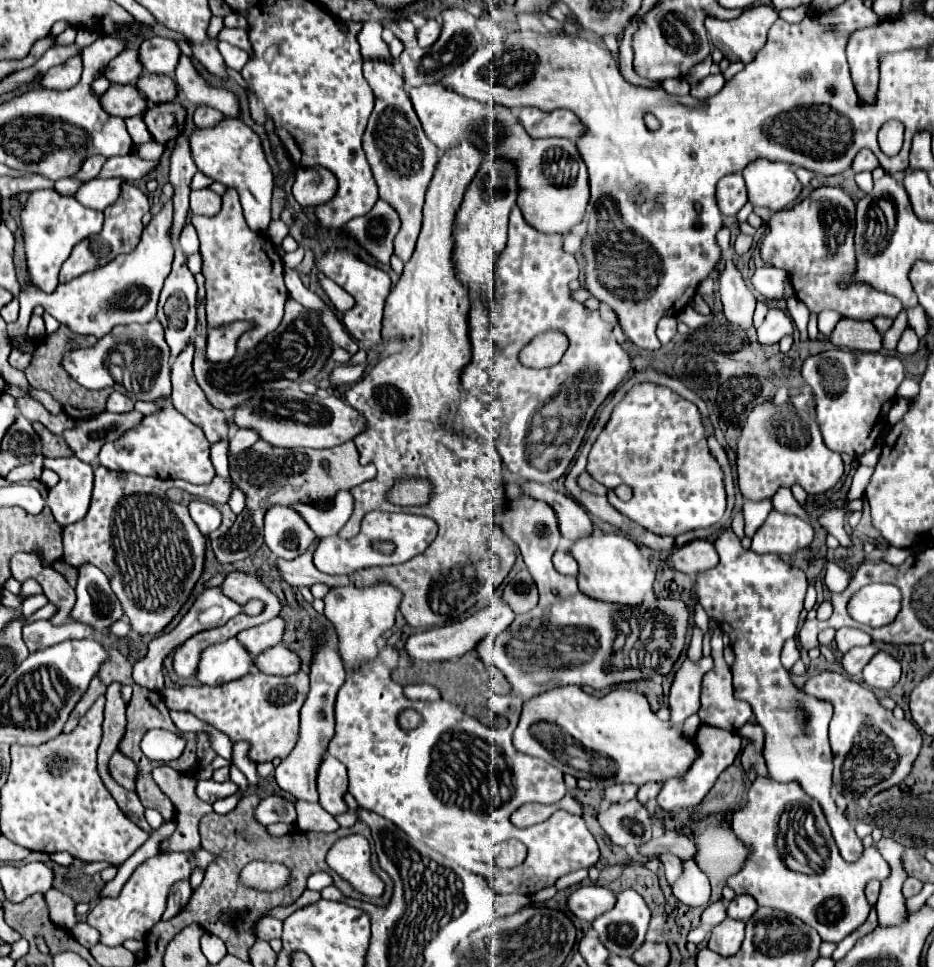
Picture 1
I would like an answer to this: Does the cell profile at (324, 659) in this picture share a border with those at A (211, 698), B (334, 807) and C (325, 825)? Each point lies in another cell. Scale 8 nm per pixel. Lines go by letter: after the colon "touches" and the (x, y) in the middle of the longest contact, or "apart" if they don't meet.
A: touches (298, 718)
B: touches (316, 777)
C: touches (306, 800)

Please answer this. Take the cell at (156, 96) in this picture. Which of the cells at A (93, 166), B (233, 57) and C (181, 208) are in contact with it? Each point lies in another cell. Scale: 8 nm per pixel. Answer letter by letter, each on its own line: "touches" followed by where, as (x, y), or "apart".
A: apart
B: apart
C: apart

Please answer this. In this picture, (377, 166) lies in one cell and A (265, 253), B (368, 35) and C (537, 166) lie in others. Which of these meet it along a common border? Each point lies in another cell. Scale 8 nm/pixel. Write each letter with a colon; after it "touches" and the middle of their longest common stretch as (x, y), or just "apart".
A: apart
B: touches (379, 59)
C: touches (419, 121)

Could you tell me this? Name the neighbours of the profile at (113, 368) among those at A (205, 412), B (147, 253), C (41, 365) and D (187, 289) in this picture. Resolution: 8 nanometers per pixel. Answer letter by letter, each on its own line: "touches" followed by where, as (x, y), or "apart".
A: touches (170, 380)
B: touches (127, 324)
C: touches (71, 376)
D: touches (165, 339)

